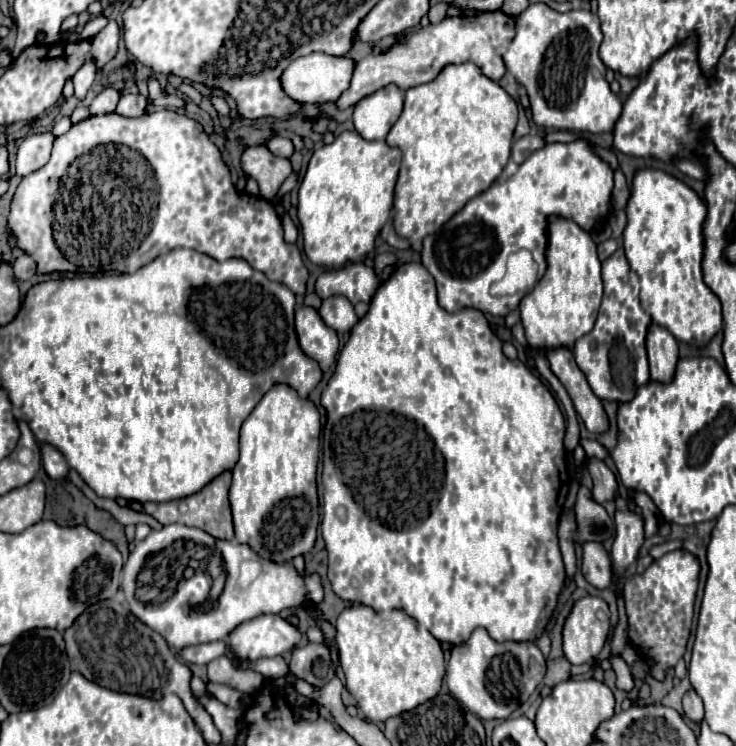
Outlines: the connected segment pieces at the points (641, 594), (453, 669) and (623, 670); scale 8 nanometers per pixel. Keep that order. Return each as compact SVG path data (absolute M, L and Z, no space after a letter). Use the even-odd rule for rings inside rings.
M677 549L653 561L643 575L629 577L625 585L629 641L637 645L645 657L651 657L655 661L651 673L657 679L663 679L667 669L675 667L675 663L683 657L693 619L699 571L699 559L685 549Z
M479 627L465 643L451 649L445 683L451 695L481 719L507 719L519 705L529 699L535 687L543 681L545 671L545 657L541 655L535 643L497 643L489 637L485 629Z
M611 657L611 663L613 663L613 671L617 675L617 689L631 691L633 689L633 675L631 675L627 663L621 657Z

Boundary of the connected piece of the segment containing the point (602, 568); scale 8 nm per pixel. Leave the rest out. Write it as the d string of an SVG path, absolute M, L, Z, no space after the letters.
M601 543L583 545L583 567L585 579L597 589L607 589L613 583L613 563Z

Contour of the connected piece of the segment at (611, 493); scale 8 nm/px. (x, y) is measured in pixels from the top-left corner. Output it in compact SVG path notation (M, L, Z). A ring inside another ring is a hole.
M591 459L587 469L589 469L591 479L593 479L593 499L597 503L615 501L615 497L619 493L619 485L617 485L615 473L599 459Z

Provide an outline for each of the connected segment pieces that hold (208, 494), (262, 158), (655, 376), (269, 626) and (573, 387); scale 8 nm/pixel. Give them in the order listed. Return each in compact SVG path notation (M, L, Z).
M225 471L195 495L189 495L189 497L183 497L177 501L169 501L169 503L145 503L143 507L145 507L145 513L155 517L161 525L183 523L189 527L199 527L217 539L231 541L233 539L233 519L231 519L231 507L229 507L229 499L227 499L229 487L231 487L231 473Z
M267 145L247 147L241 155L241 169L247 173L247 177L259 183L261 197L265 197L267 201L273 201L277 197L281 183L293 171L289 159L273 155Z
M651 325L647 333L647 355L651 365L651 379L657 383L673 381L673 373L679 361L679 349L675 337L659 325Z
M261 615L241 623L231 635L229 645L237 657L257 661L291 651L301 641L301 631L281 615Z
M561 347L561 349L553 349L553 351L545 351L545 355L551 363L555 377L565 385L565 389L573 401L573 407L579 413L579 417L583 419L585 427L591 433L609 431L609 419L603 409L603 403L589 389L585 375L581 373L581 369L577 369L577 363L573 361L573 353L569 349Z

